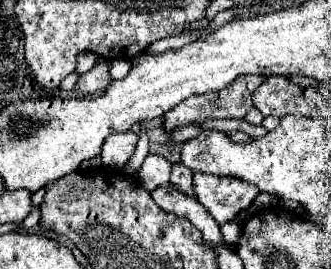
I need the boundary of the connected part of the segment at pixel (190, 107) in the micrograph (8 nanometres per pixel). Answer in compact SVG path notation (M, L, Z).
M243 76L243 78L237 78L231 86L227 86L227 88L223 88L223 90L219 90L219 92L191 96L191 98L183 100L179 106L171 108L171 110L165 114L163 130L171 136L173 132L177 132L177 130L181 130L183 126L193 124L193 122L219 120L219 118L243 118L243 116L253 108L251 96L253 96L253 92L257 90L257 86L259 86L263 80L265 80L265 78L259 78L259 76Z

